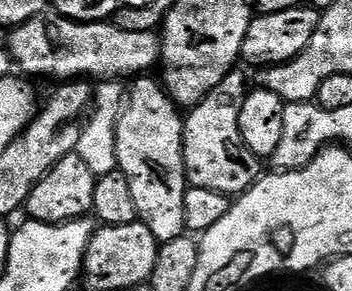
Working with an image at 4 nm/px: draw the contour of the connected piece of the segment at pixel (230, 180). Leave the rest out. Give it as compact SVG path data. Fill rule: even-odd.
M241 70L229 72L217 86L208 90L197 106L185 113L182 153L189 187L216 190L234 198L247 192L259 179L259 157L254 156L252 150L244 146L244 138L240 138L240 106L244 106L247 91L245 74Z

